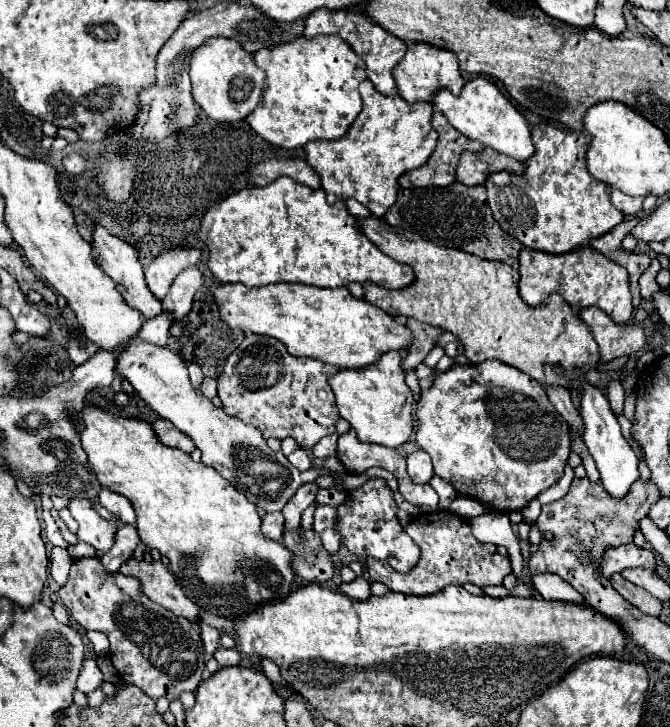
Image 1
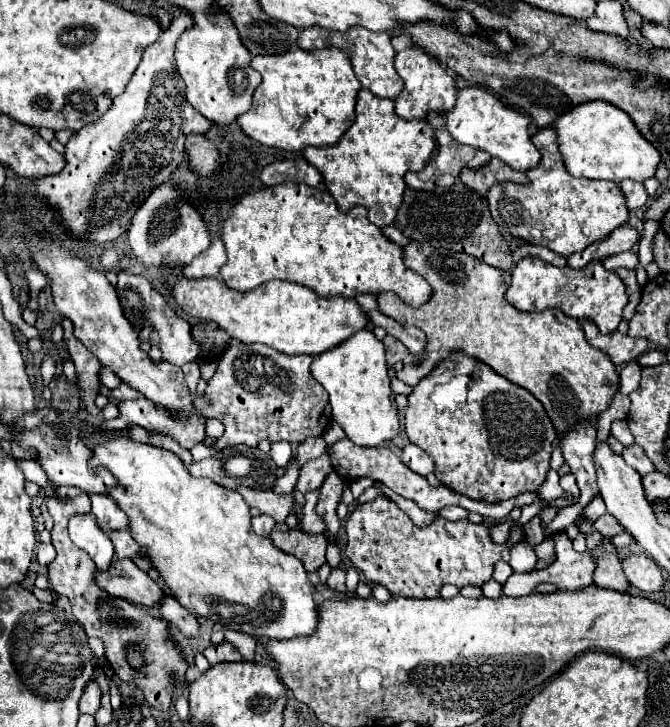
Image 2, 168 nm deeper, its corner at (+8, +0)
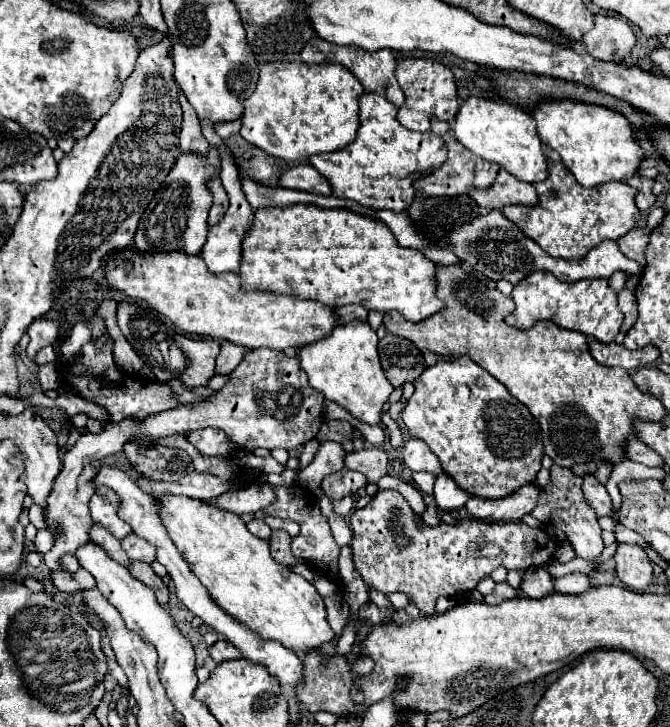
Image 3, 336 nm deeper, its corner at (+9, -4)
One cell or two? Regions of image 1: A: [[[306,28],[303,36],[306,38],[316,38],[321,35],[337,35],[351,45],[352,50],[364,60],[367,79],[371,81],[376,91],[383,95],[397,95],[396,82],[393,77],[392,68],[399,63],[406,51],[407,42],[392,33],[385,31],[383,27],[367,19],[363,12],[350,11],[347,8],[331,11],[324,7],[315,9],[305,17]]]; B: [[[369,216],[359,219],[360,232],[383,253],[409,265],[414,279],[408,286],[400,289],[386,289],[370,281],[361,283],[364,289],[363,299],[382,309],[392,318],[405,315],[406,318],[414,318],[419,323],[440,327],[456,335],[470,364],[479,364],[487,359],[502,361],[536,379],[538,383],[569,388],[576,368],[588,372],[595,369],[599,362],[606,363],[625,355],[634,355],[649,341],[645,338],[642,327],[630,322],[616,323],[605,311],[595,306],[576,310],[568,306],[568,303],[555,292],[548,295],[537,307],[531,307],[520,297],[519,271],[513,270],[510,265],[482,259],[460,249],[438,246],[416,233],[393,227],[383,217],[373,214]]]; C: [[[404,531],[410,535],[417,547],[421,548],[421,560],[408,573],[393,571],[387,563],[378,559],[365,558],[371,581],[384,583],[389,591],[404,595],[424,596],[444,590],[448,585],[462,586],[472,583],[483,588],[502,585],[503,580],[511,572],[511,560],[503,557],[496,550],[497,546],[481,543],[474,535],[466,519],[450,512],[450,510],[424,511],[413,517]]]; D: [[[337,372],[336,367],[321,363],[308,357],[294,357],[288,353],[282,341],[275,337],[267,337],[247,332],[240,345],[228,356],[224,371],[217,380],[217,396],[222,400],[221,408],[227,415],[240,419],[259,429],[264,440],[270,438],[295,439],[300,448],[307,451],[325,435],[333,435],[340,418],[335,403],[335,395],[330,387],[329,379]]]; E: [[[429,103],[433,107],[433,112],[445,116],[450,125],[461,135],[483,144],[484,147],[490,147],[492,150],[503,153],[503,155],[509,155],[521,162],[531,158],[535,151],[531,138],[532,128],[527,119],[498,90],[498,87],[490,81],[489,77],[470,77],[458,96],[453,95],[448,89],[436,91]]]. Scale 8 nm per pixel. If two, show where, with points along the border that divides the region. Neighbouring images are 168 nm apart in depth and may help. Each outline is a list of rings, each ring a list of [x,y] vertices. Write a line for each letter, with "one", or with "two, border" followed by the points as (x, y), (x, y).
A: one
B: two, border (578, 310), (576, 316), (591, 332), (600, 361)
C: one
D: one
E: one

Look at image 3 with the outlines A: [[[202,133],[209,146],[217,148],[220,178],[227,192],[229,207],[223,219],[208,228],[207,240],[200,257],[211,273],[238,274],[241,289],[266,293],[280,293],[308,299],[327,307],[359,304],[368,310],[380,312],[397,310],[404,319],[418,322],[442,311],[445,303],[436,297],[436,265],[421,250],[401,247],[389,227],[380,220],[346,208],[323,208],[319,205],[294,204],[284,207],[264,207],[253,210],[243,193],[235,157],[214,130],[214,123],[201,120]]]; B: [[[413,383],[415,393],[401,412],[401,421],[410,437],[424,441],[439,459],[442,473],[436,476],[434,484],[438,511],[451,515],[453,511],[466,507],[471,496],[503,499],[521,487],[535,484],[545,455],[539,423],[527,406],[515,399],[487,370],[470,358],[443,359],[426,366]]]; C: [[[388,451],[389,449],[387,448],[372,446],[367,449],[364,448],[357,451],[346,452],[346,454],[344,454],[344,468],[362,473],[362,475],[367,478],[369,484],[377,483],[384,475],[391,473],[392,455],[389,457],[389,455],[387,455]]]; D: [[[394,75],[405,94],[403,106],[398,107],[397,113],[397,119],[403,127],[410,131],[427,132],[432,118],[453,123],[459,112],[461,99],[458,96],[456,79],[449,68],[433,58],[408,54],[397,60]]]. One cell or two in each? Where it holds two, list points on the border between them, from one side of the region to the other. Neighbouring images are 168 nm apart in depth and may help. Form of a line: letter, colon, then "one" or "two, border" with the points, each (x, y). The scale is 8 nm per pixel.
A: two, border (254, 210), (252, 212), (252, 220), (241, 239), (241, 258), (238, 273)
B: two, border (442, 472), (457, 485), (471, 495)
C: one
D: one

